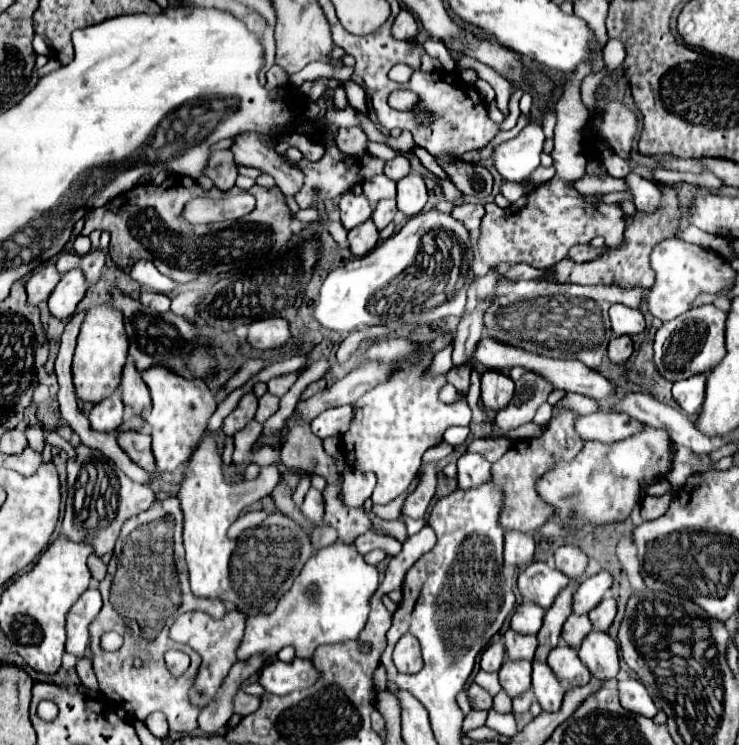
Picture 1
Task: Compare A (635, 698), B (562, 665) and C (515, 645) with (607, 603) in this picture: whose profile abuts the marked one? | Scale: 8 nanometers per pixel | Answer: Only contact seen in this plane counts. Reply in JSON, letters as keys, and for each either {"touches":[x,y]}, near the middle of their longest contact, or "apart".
{"A":"apart","B":"apart","C":"apart"}

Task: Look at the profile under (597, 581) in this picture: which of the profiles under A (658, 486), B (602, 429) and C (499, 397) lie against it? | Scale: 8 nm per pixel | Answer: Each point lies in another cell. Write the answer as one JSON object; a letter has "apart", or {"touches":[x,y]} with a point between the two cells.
{"A":"apart","B":"apart","C":"apart"}

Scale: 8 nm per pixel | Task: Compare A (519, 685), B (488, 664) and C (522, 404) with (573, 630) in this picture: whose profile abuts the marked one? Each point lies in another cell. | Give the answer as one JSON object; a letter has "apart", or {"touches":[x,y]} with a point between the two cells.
{"A":"apart","B":"apart","C":"apart"}

